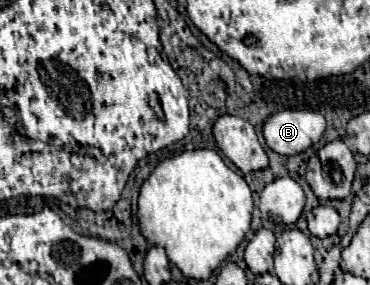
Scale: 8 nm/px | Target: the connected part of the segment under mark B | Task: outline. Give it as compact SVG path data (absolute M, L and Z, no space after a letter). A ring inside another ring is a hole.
M280 110L262 128L266 144L282 154L294 156L316 144L326 128L324 116L312 110Z

